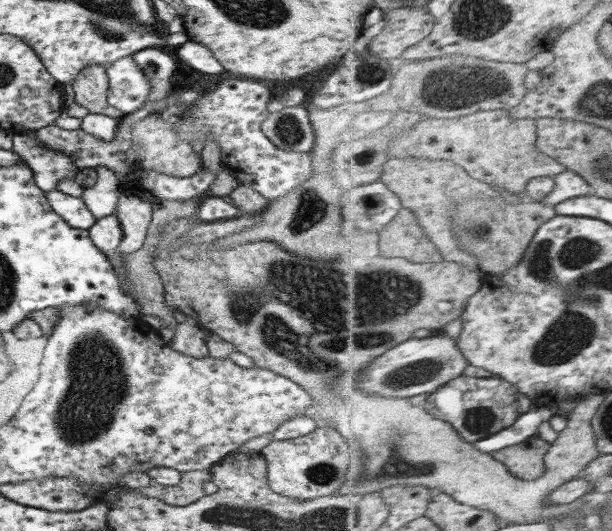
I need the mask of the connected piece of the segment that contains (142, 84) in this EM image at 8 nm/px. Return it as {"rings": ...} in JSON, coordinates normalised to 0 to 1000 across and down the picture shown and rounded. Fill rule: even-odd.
{"rings":[[[216,104],[196,109],[194,115],[188,115],[185,122],[178,122],[178,126],[173,128],[173,139],[176,145],[175,188],[178,200],[196,207],[201,220],[219,213],[240,185],[247,169],[247,160],[243,149],[234,141],[234,134],[221,122]]]}

